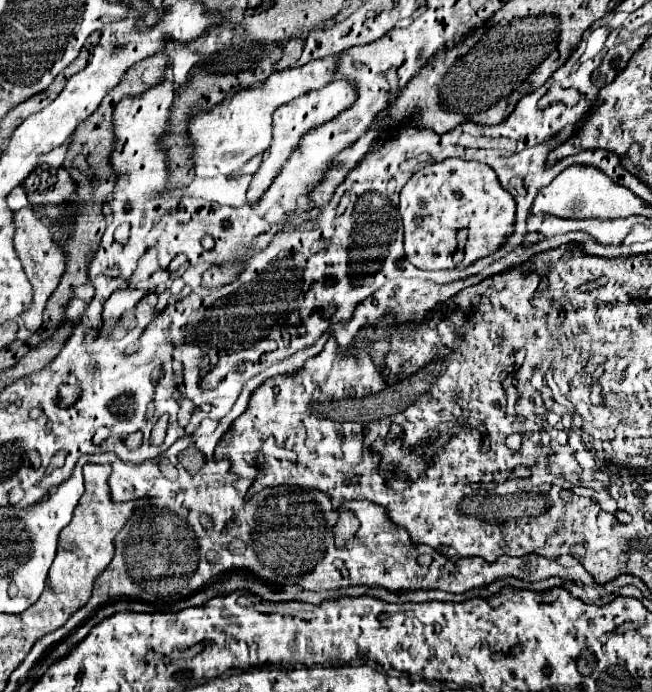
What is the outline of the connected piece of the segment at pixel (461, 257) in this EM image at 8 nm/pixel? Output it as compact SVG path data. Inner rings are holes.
M445 159L427 165L407 181L399 197L405 227L405 255L419 269L467 267L491 255L513 231L515 201L501 187L495 171L485 163ZM461 229L469 229L463 243L457 241Z

